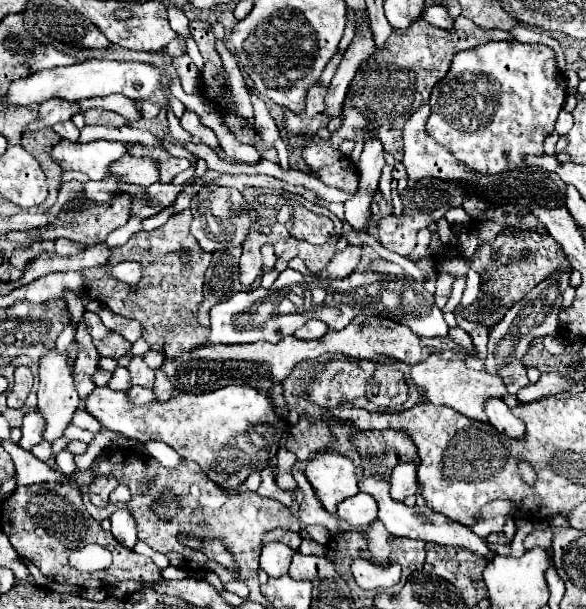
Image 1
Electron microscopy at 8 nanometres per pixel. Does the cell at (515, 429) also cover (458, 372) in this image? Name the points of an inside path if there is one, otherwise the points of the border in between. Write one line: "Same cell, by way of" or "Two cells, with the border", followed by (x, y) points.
Two cells, with the border (488, 423), (488, 416), (485, 412), (487, 400), (503, 399)

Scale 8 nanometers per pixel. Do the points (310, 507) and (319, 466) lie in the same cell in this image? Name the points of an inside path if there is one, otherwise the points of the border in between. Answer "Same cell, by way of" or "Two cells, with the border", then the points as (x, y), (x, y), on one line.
Two cells, with the border (304, 472), (321, 506), (327, 512), (336, 514)

